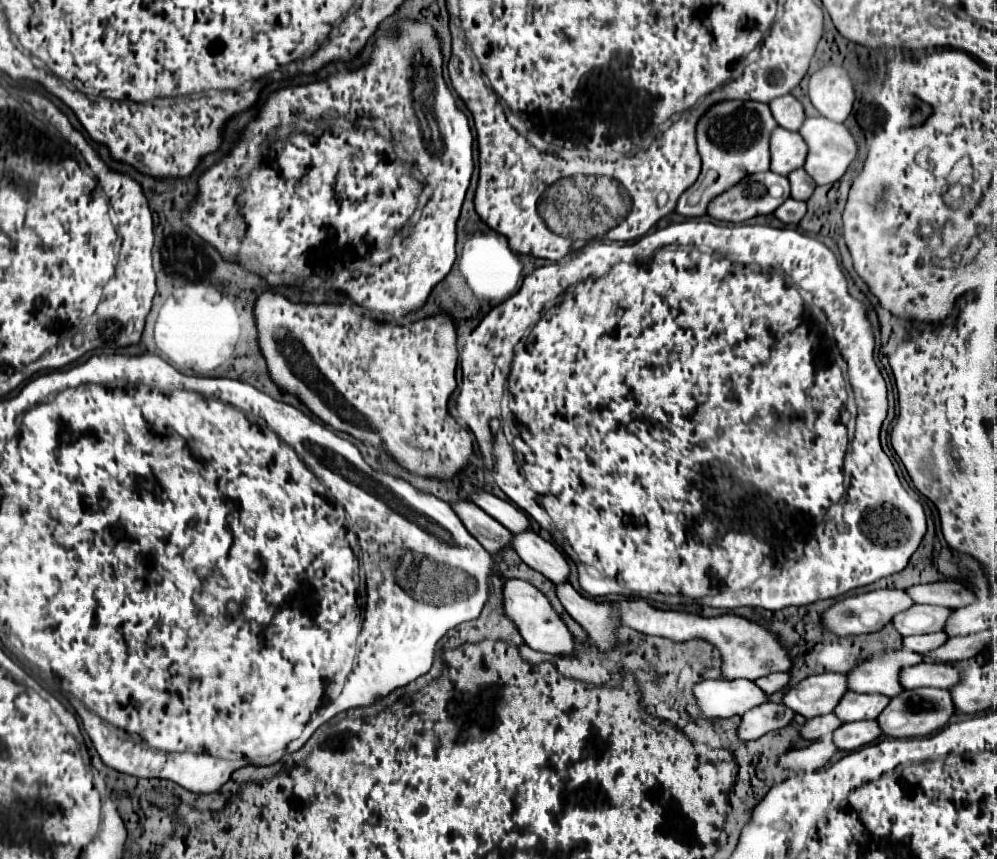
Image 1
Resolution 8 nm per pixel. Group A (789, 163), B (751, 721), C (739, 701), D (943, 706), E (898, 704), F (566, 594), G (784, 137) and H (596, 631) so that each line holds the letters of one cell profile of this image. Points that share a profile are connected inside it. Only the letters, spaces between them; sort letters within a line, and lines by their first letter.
A G
B
C
D E
F H

